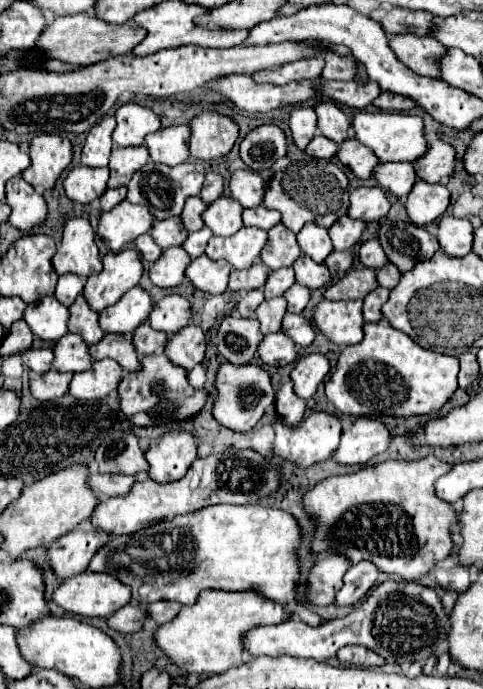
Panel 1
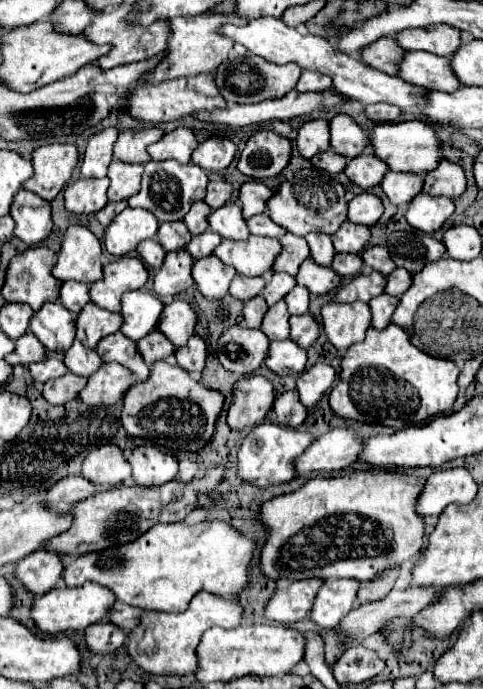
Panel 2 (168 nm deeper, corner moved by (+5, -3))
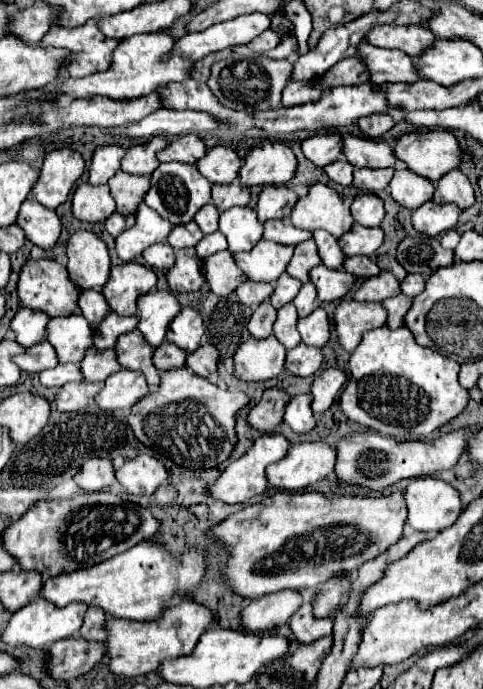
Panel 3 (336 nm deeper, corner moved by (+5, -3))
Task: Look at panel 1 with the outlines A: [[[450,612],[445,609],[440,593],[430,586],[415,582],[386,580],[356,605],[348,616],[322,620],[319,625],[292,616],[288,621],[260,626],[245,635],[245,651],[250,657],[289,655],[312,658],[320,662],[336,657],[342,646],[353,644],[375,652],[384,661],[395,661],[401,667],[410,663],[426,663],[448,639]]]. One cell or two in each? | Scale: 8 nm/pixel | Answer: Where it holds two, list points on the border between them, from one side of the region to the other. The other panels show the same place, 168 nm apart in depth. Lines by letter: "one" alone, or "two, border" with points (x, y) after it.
A: one

